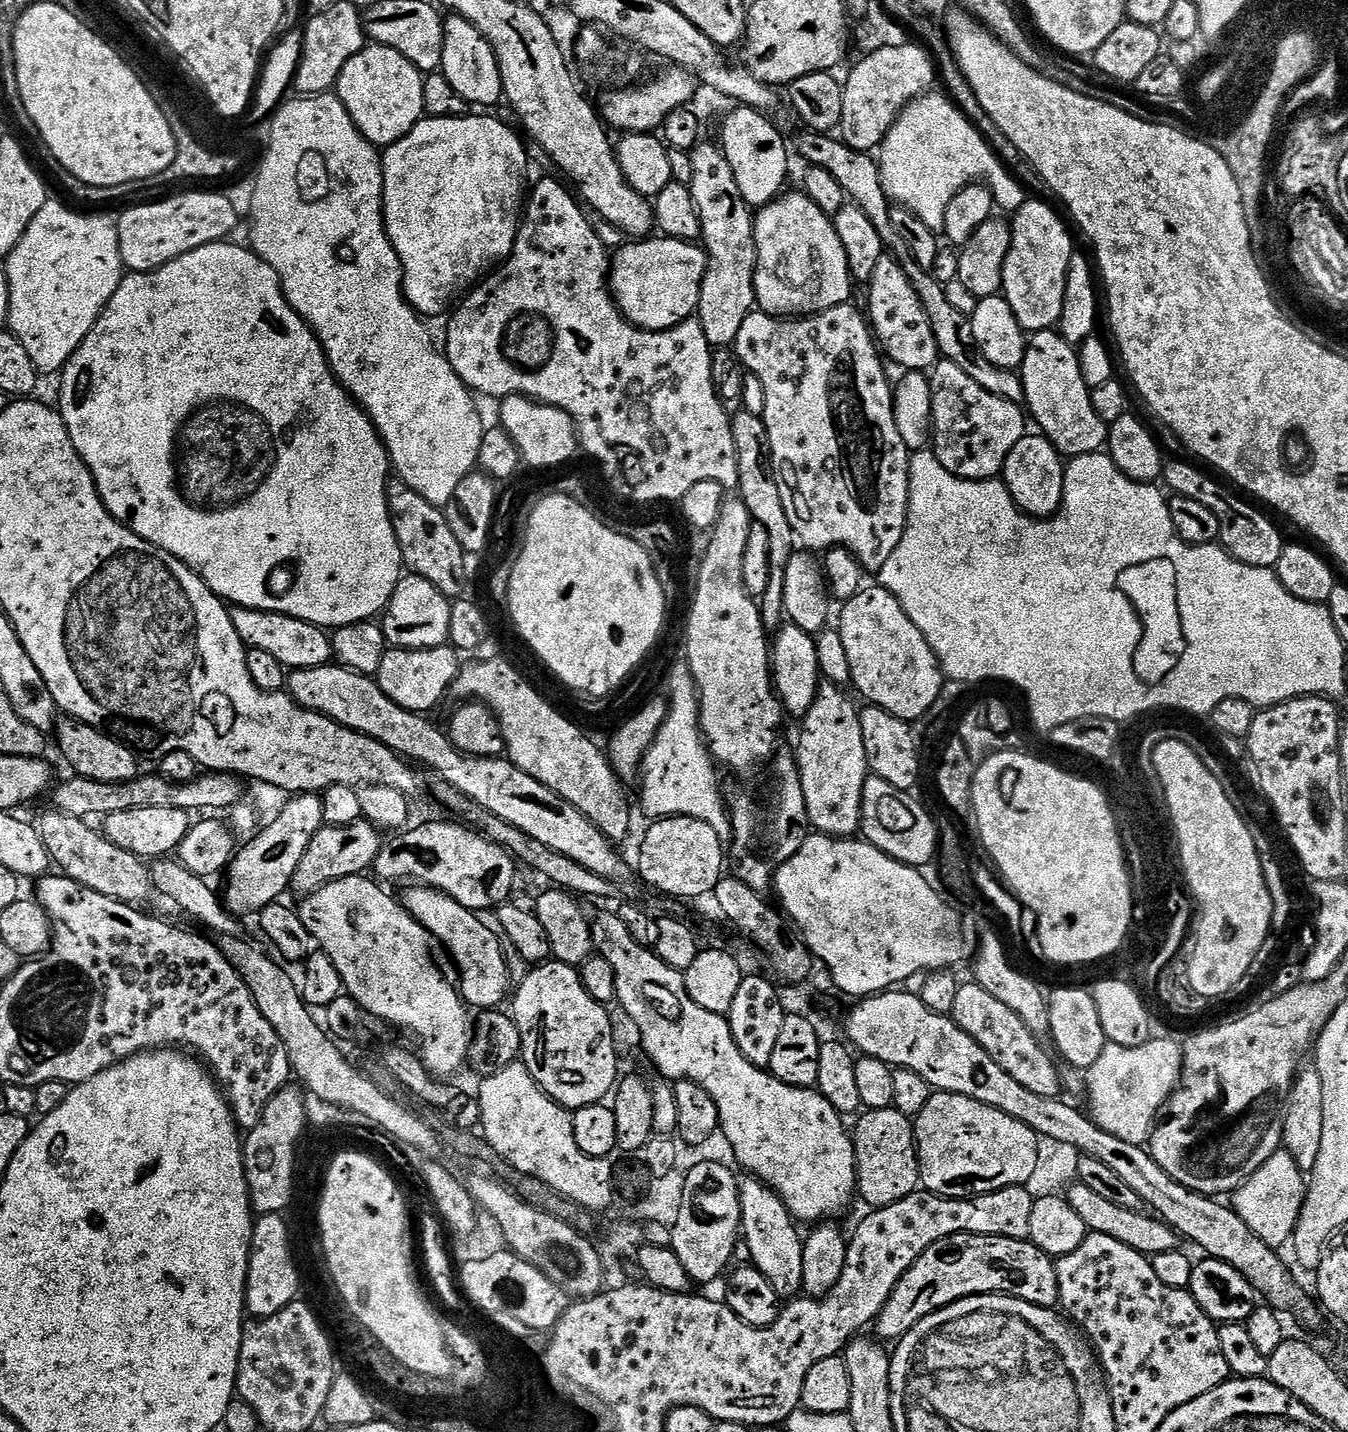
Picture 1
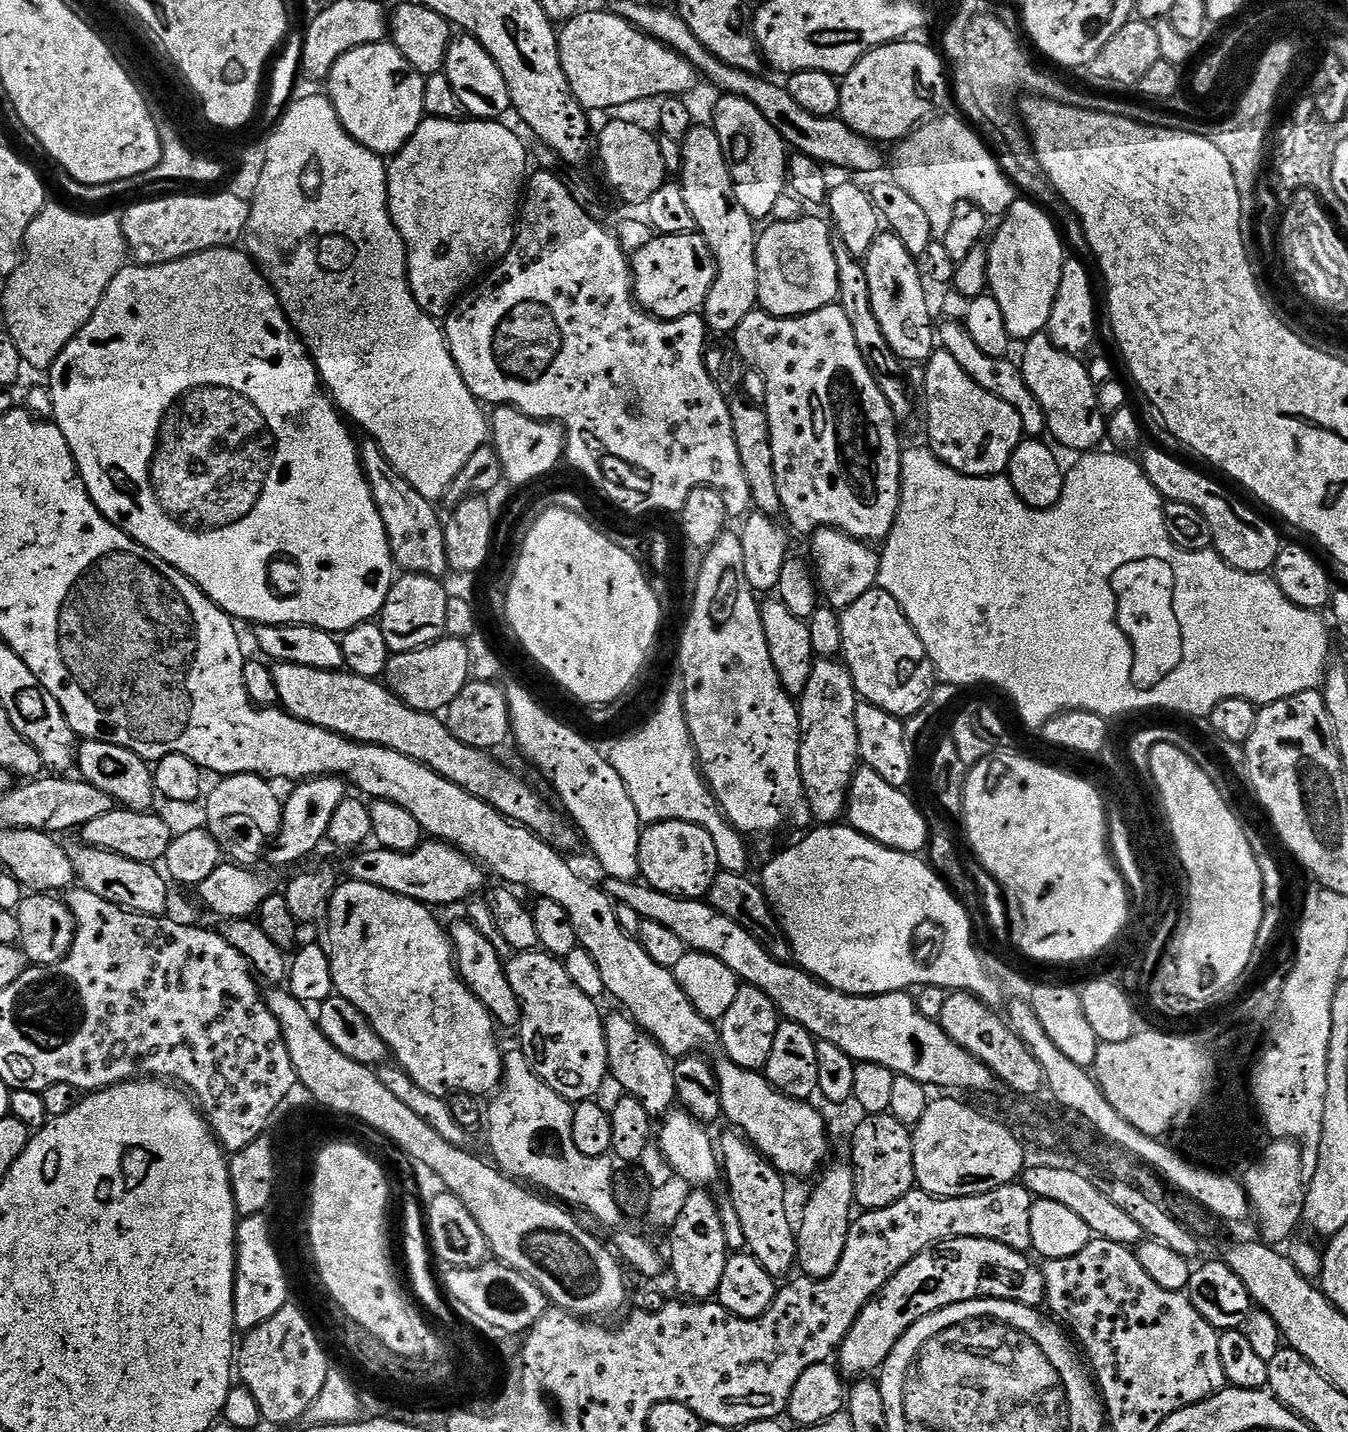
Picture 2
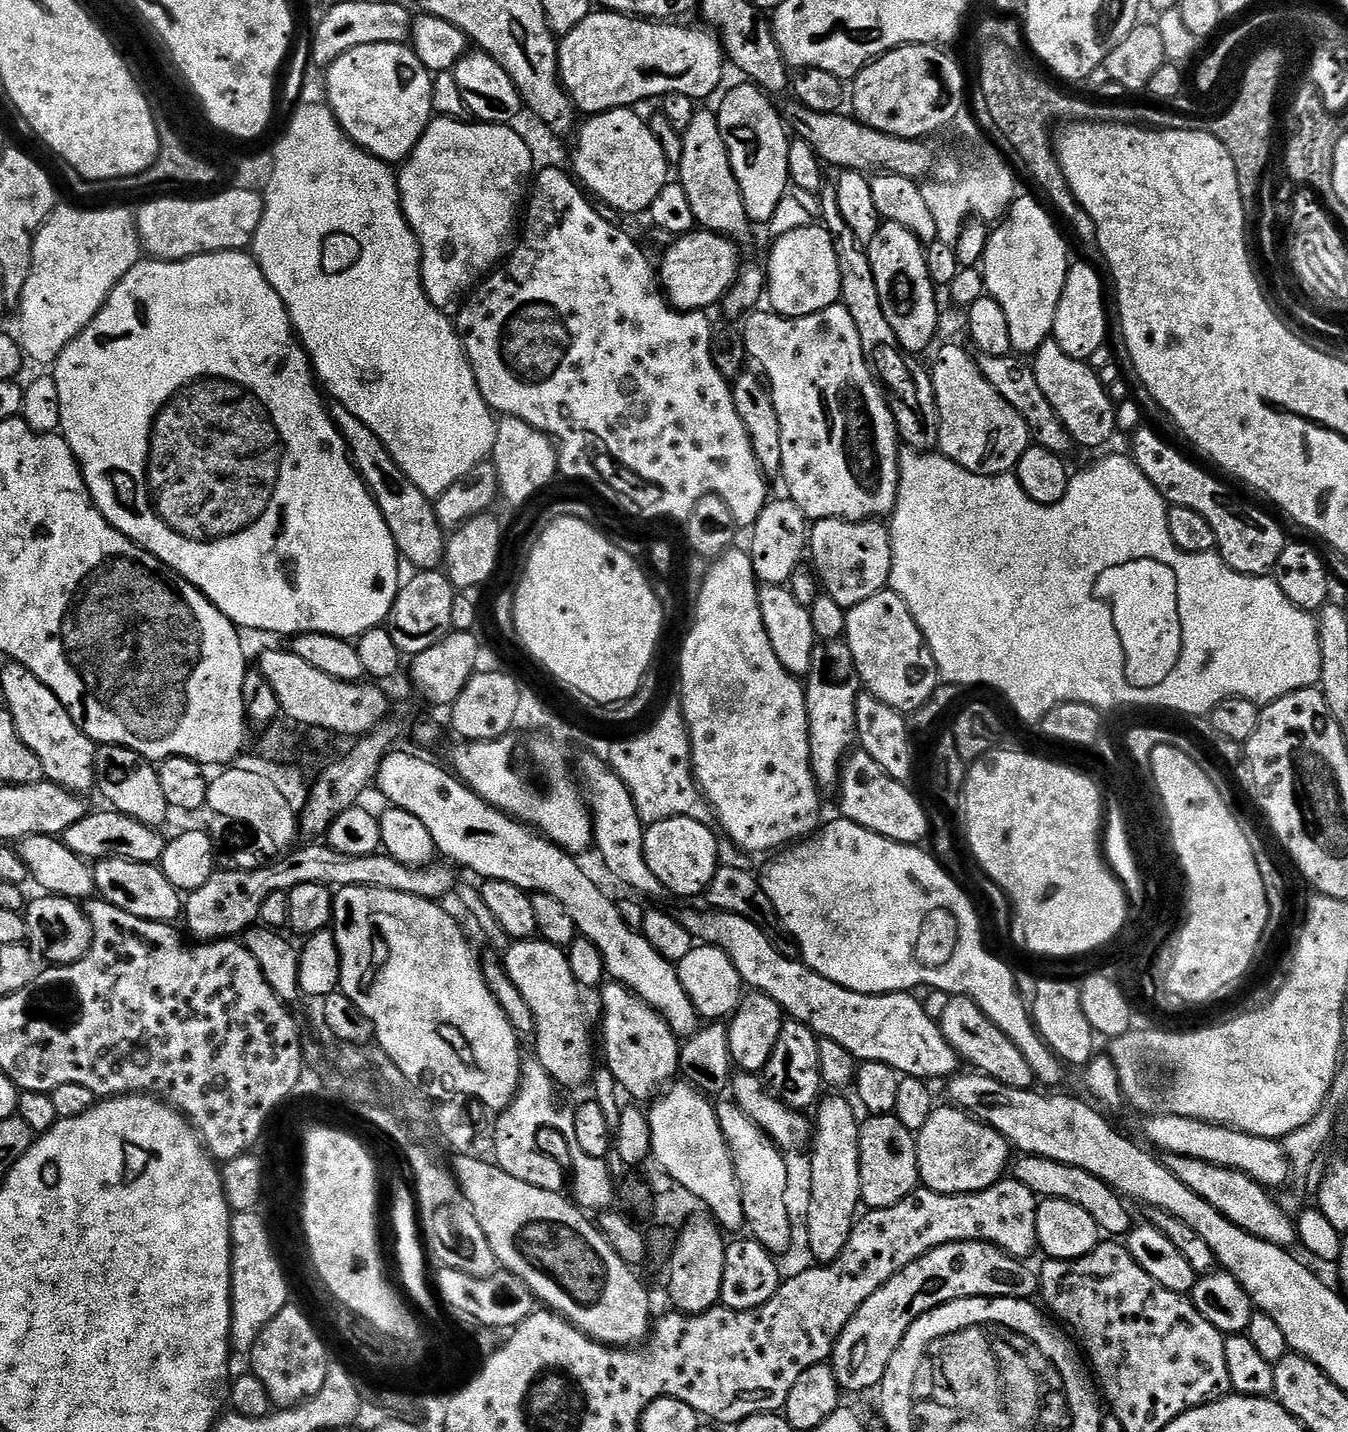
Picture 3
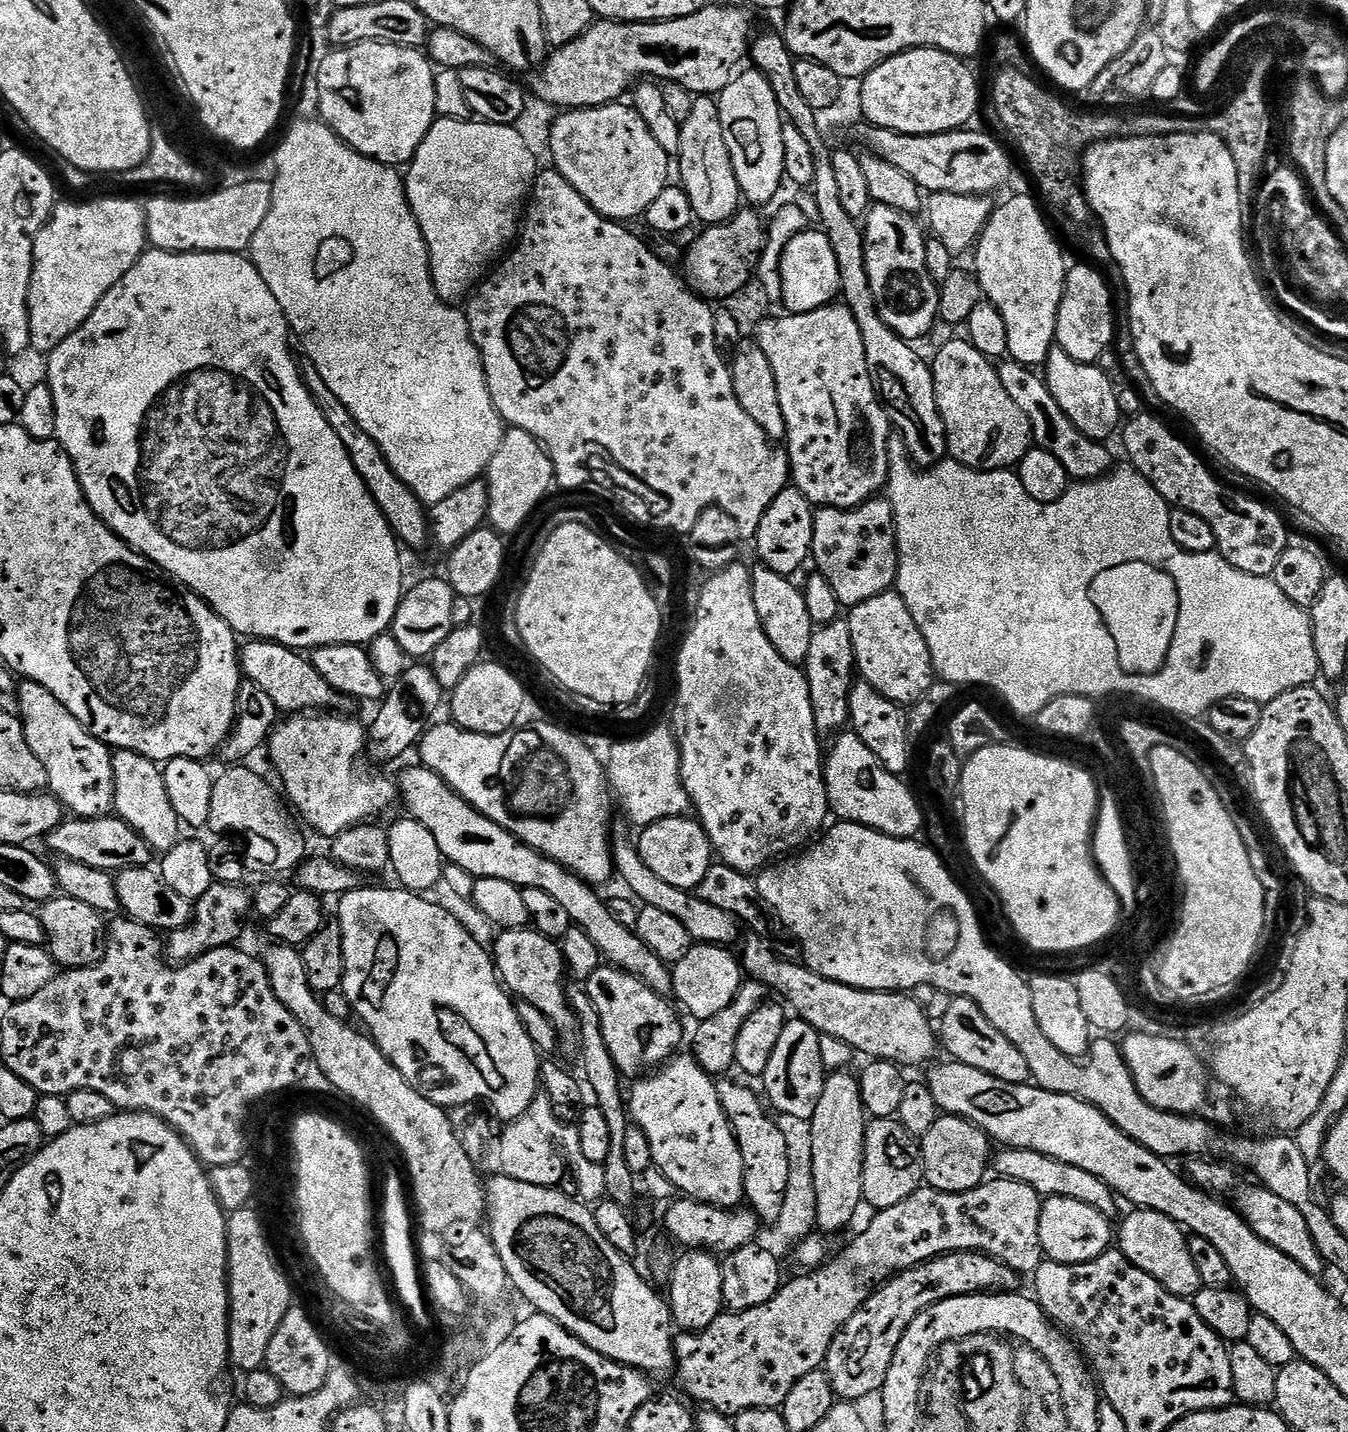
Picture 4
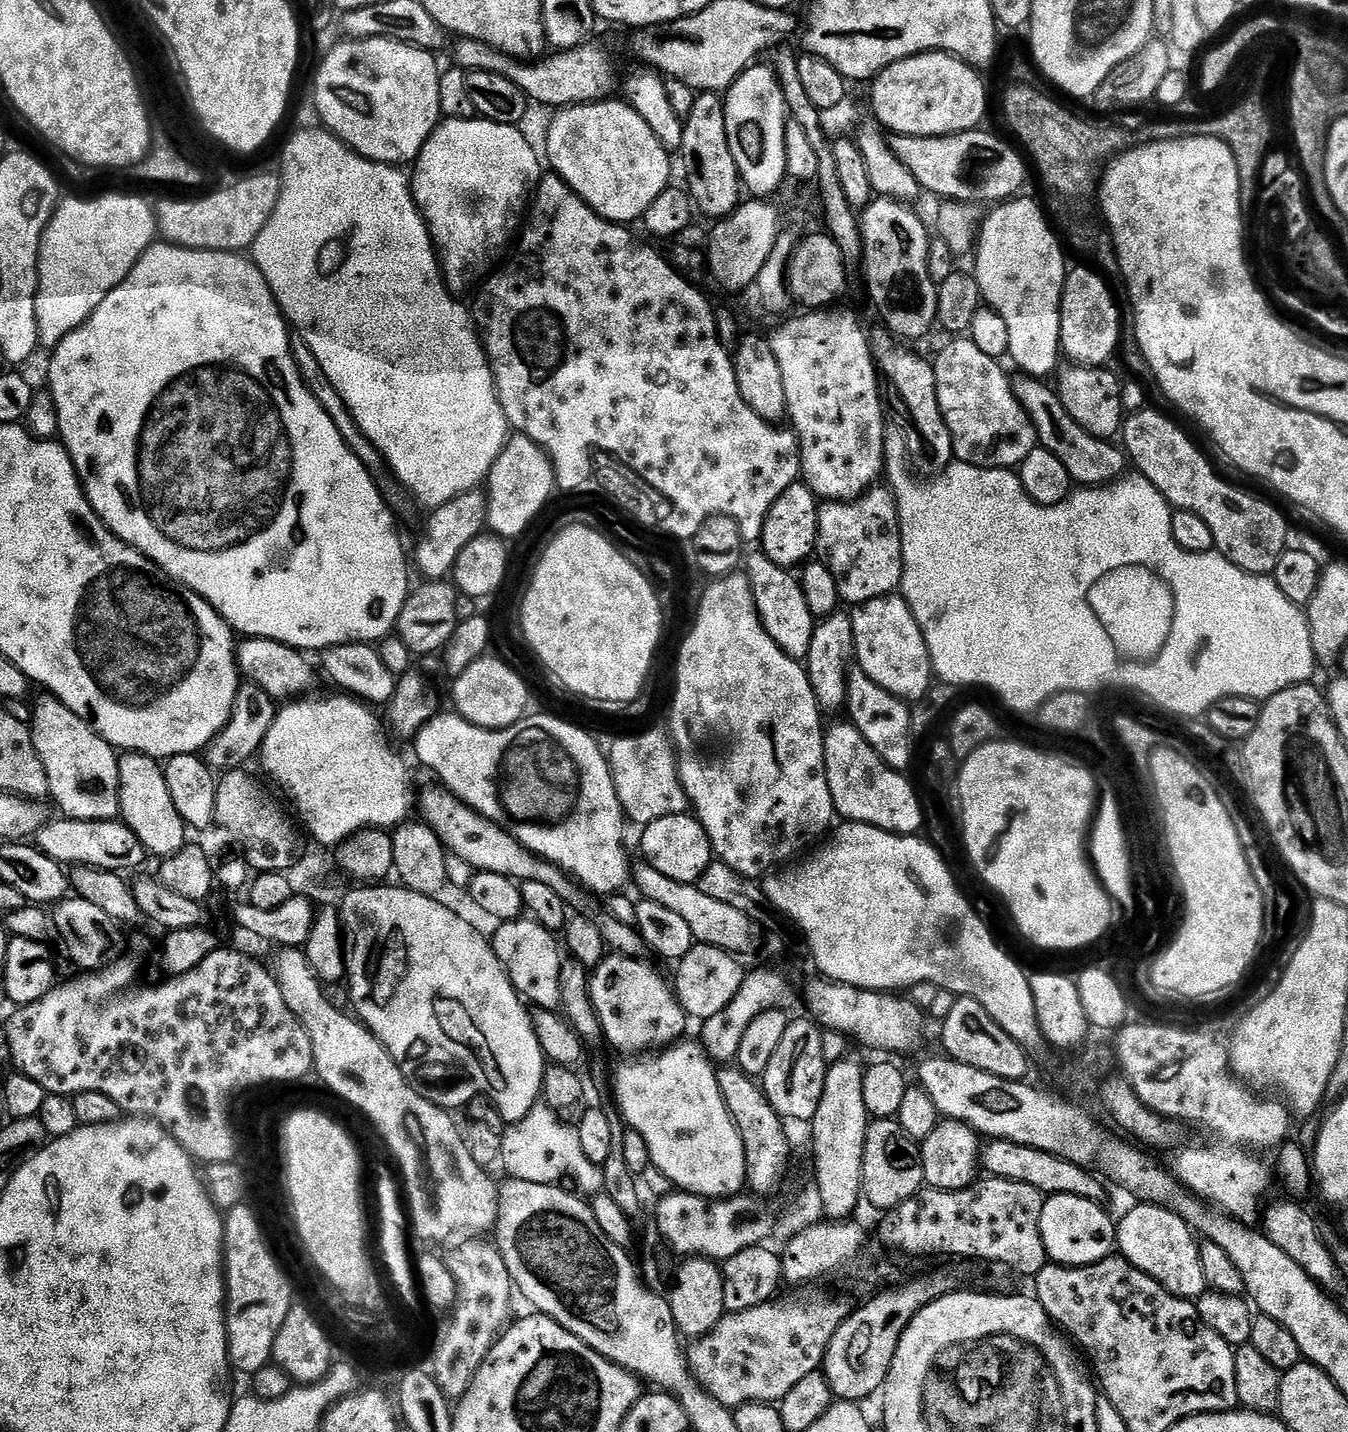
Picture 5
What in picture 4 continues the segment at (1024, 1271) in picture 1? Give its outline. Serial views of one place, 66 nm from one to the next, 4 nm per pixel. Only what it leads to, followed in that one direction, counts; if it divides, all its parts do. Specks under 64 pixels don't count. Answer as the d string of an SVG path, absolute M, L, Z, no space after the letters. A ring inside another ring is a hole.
M947 1252L945 1256L935 1256L917 1268L908 1268L885 1280L858 1310L858 1314L846 1322L830 1346L826 1373L835 1395L844 1402L861 1402L875 1392L877 1395L883 1389L898 1342L902 1342L910 1322L931 1310L938 1302L955 1296L1012 1294L1019 1289L1016 1287L1020 1280L1021 1273L982 1252Z

